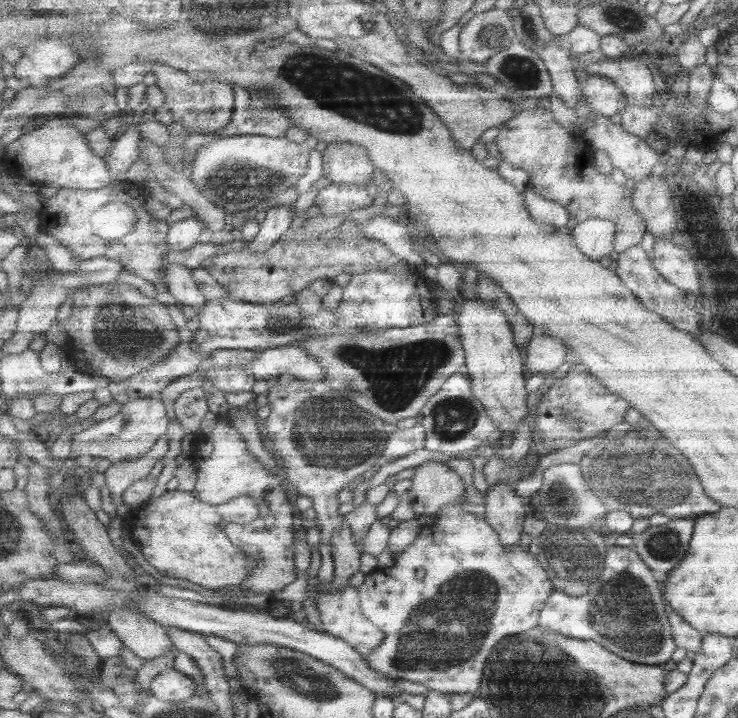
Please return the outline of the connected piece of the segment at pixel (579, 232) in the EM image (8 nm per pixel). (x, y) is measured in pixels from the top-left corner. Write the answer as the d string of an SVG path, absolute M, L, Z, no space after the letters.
M587 220L587 222L575 222L573 234L579 250L587 254L593 260L601 260L615 252L615 240L617 240L617 224L609 220Z

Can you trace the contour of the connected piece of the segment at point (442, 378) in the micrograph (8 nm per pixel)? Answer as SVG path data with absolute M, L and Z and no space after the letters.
M447 314L437 318L431 324L421 324L415 328L395 328L395 330L379 330L377 334L359 334L359 336L345 336L337 334L331 338L305 338L301 348L305 348L325 370L325 382L331 384L335 392L343 398L351 400L359 410L373 414L375 418L383 420L383 424L393 424L419 418L427 408L427 402L439 394L439 390L459 372L465 372L467 366L467 350L463 346L461 334L453 336L457 314Z

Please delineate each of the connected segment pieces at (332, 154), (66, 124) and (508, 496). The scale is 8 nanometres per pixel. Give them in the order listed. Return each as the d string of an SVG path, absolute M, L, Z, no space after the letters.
M339 142L323 152L323 176L331 184L367 186L375 180L375 162L363 146Z
M59 114L37 126L33 132L23 134L19 140L11 142L5 152L5 170L17 178L25 178L35 186L55 186L77 188L77 190L101 190L115 184L115 174L111 172L105 158L91 150L87 130L75 126L77 114Z
M501 484L489 488L487 500L483 504L485 504L483 516L499 532L499 540L503 540L507 548L519 546L525 516L529 516L533 510L533 506L529 506L529 500L519 498L511 484Z

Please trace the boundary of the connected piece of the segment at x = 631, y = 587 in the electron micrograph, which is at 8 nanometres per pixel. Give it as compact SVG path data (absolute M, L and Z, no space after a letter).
M615 546L607 554L601 578L591 584L585 596L575 598L557 590L551 594L543 608L539 628L567 638L603 642L607 650L637 664L665 666L671 664L671 656L679 644L675 642L675 630L671 626L663 590L661 578L655 570L651 570L651 566L647 566L643 556L639 556L633 546Z

